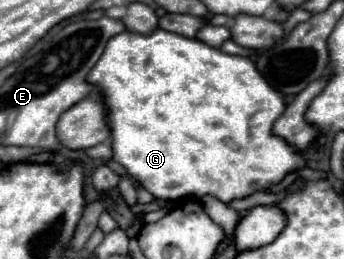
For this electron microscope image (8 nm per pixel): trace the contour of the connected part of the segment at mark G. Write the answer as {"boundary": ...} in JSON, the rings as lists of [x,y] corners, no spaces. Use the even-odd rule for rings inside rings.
{"boundary":[[[162,28],[154,30],[148,36],[134,34],[134,32],[122,32],[108,42],[102,58],[88,74],[88,82],[92,82],[104,94],[104,102],[108,108],[108,122],[110,122],[112,140],[114,140],[112,142],[114,160],[118,164],[122,164],[130,176],[134,176],[150,194],[154,194],[160,200],[186,202],[186,200],[200,200],[204,196],[214,196],[222,202],[232,202],[236,198],[246,198],[246,196],[252,196],[254,192],[266,190],[268,186],[280,184],[290,172],[298,172],[298,170],[306,168],[306,164],[308,164],[304,154],[296,154],[296,150],[292,150],[292,146],[284,146],[284,142],[280,142],[280,138],[276,138],[276,134],[272,134],[272,122],[276,122],[276,118],[280,118],[280,114],[284,112],[284,106],[286,106],[284,94],[276,94],[276,90],[272,90],[272,86],[268,86],[268,82],[264,82],[264,78],[260,78],[260,72],[256,70],[256,66],[250,58],[230,56],[230,54],[222,52],[220,48],[212,48],[196,38],[184,38],[180,34],[172,34]]]}

